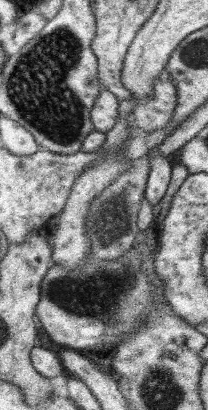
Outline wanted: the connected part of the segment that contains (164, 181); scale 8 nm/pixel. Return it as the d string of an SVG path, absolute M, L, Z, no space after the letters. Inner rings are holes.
M160 154L150 157L143 198L154 206L166 194L171 177L171 159Z

